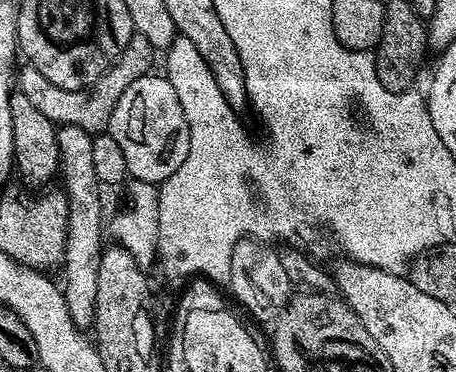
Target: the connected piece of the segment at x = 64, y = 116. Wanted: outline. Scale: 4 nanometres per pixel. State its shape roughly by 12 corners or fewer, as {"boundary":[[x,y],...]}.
{"boundary":[[136,33],[88,87],[61,89],[36,67],[17,90],[56,125],[106,132],[121,93],[152,74],[156,47]]}

